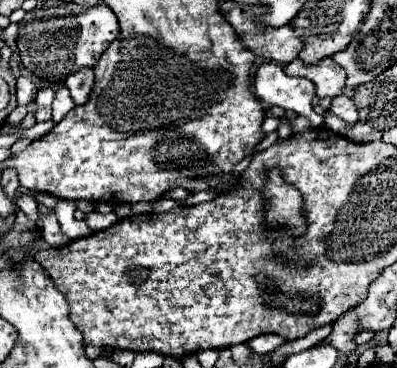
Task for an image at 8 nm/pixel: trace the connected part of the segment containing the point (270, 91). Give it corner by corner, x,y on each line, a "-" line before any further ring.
267,62
261,64
257,70
257,82
255,82
257,96
271,104
281,106
283,110
293,110
299,116
305,116
311,120
311,124
317,128
323,124
323,116
313,112
311,100
315,96
315,84
307,78
291,78
283,72
283,66

